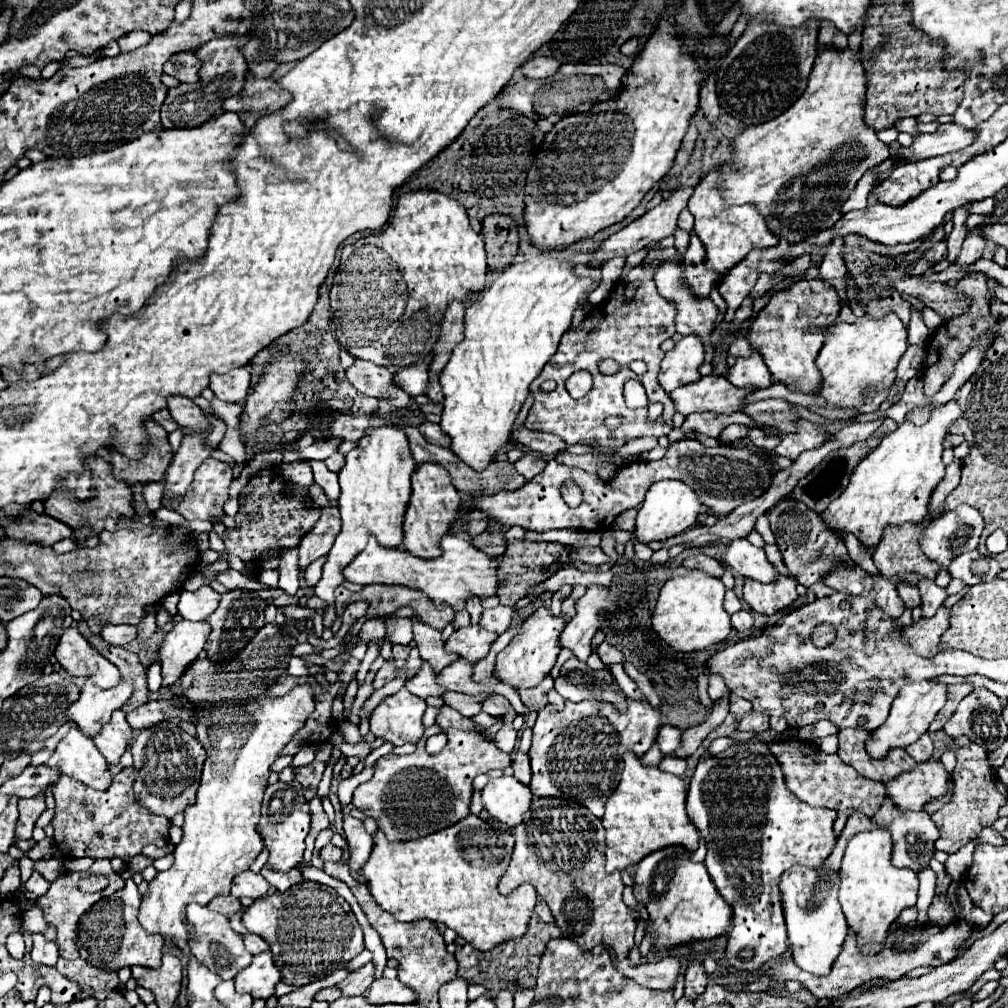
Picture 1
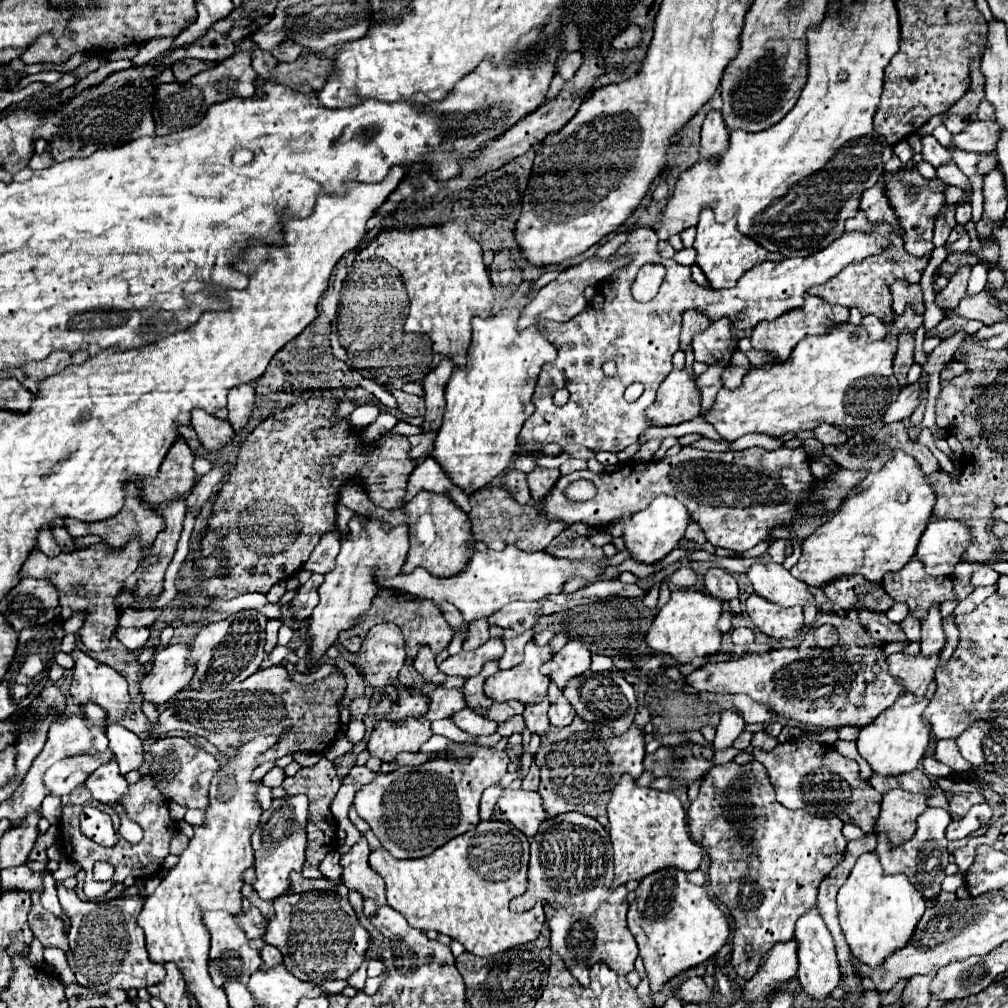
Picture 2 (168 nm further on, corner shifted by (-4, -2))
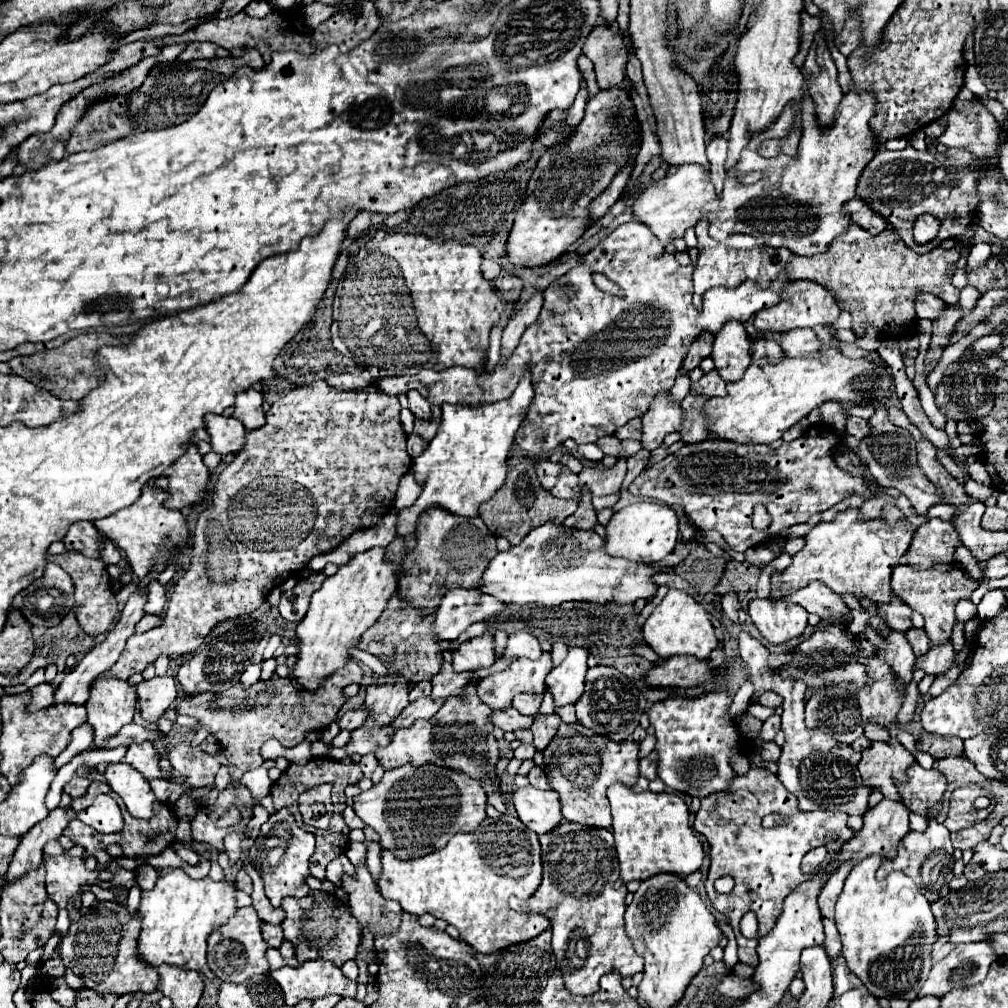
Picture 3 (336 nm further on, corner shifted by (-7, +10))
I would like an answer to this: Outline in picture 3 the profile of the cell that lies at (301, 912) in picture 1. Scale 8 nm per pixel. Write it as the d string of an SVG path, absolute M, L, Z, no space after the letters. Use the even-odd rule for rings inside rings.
M311 891L309 897L303 899L285 897L281 907L285 911L285 921L281 927L285 931L285 939L289 939L295 945L299 961L327 959L333 961L337 967L341 967L345 961L355 959L357 947L361 945L357 921L353 921L353 917L345 913L345 905L335 895Z

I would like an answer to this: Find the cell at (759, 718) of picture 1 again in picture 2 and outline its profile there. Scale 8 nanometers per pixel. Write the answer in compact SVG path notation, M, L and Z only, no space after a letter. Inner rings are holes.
M756 731L754 739L752 739L752 745L768 751L768 749L774 749L774 745L778 745L778 739L772 737L772 735L768 735L766 731Z

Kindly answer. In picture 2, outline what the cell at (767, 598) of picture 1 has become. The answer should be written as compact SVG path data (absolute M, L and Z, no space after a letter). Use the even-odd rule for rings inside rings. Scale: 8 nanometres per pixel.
M756 593L746 599L746 611L754 625L770 637L796 637L800 627L804 625L800 605L782 607L772 601L766 601Z

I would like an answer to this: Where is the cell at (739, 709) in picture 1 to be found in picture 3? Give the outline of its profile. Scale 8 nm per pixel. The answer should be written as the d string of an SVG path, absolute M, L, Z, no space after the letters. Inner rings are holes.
M769 691L769 693L763 693L763 695L761 695L761 697L757 697L755 701L757 701L759 705L773 707L773 709L775 709L775 707L781 707L781 703L783 703L783 701L781 701L781 697L779 697L777 693L773 693L773 691Z

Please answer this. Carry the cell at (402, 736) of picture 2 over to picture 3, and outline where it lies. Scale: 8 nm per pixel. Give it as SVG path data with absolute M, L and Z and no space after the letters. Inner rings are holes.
M467 687L465 695L463 695L463 697L457 697L455 703L445 701L445 705L437 711L437 715L435 715L433 719L429 719L429 721L415 721L411 727L399 729L399 731L393 735L393 739L391 739L391 743L389 743L387 747L375 749L375 757L377 757L377 761L381 763L381 767L383 767L385 771L397 769L397 767L407 765L407 763L411 763L411 765L415 765L415 767L425 765L425 763L445 765L445 767L449 767L449 769L463 771L463 773L465 773L467 777L471 777L471 779L483 781L485 793L493 793L493 791L499 791L499 793L501 793L501 787L499 787L499 785L501 785L501 777L495 773L495 765L497 765L497 761L499 761L499 745L497 745L497 741L495 741L495 737L493 737L493 733L491 733L491 729L493 729L491 713L493 713L493 711L489 709L489 705L485 705L485 703L477 697L475 687Z

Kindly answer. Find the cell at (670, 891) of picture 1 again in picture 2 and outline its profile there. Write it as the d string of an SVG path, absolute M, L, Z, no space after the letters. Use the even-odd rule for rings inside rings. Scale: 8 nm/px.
M660 869L658 873L650 873L640 881L636 889L636 899L628 909L628 929L638 943L652 991L660 991L662 985L680 971L710 959L714 953L718 953L718 949L728 941L730 935L728 917L720 911L720 907L712 899L710 887L690 883L686 879L686 873L680 869Z

